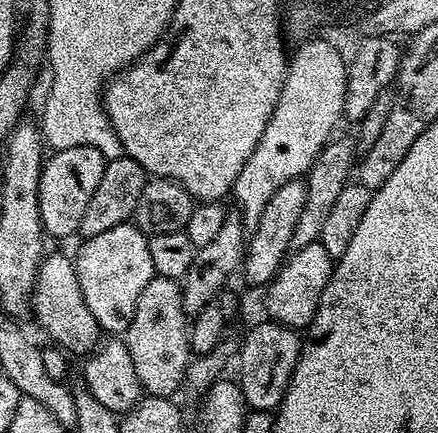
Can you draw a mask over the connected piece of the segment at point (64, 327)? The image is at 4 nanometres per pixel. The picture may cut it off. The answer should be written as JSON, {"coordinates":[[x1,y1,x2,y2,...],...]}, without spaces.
{"coordinates":[[47,254,38,264,38,276,34,282,32,315,38,318,39,325,54,338,51,340,71,356,89,356,99,346,100,328,96,317,92,317,92,309,88,309,84,301,84,293,76,277,74,261,69,254,67,256]]}

